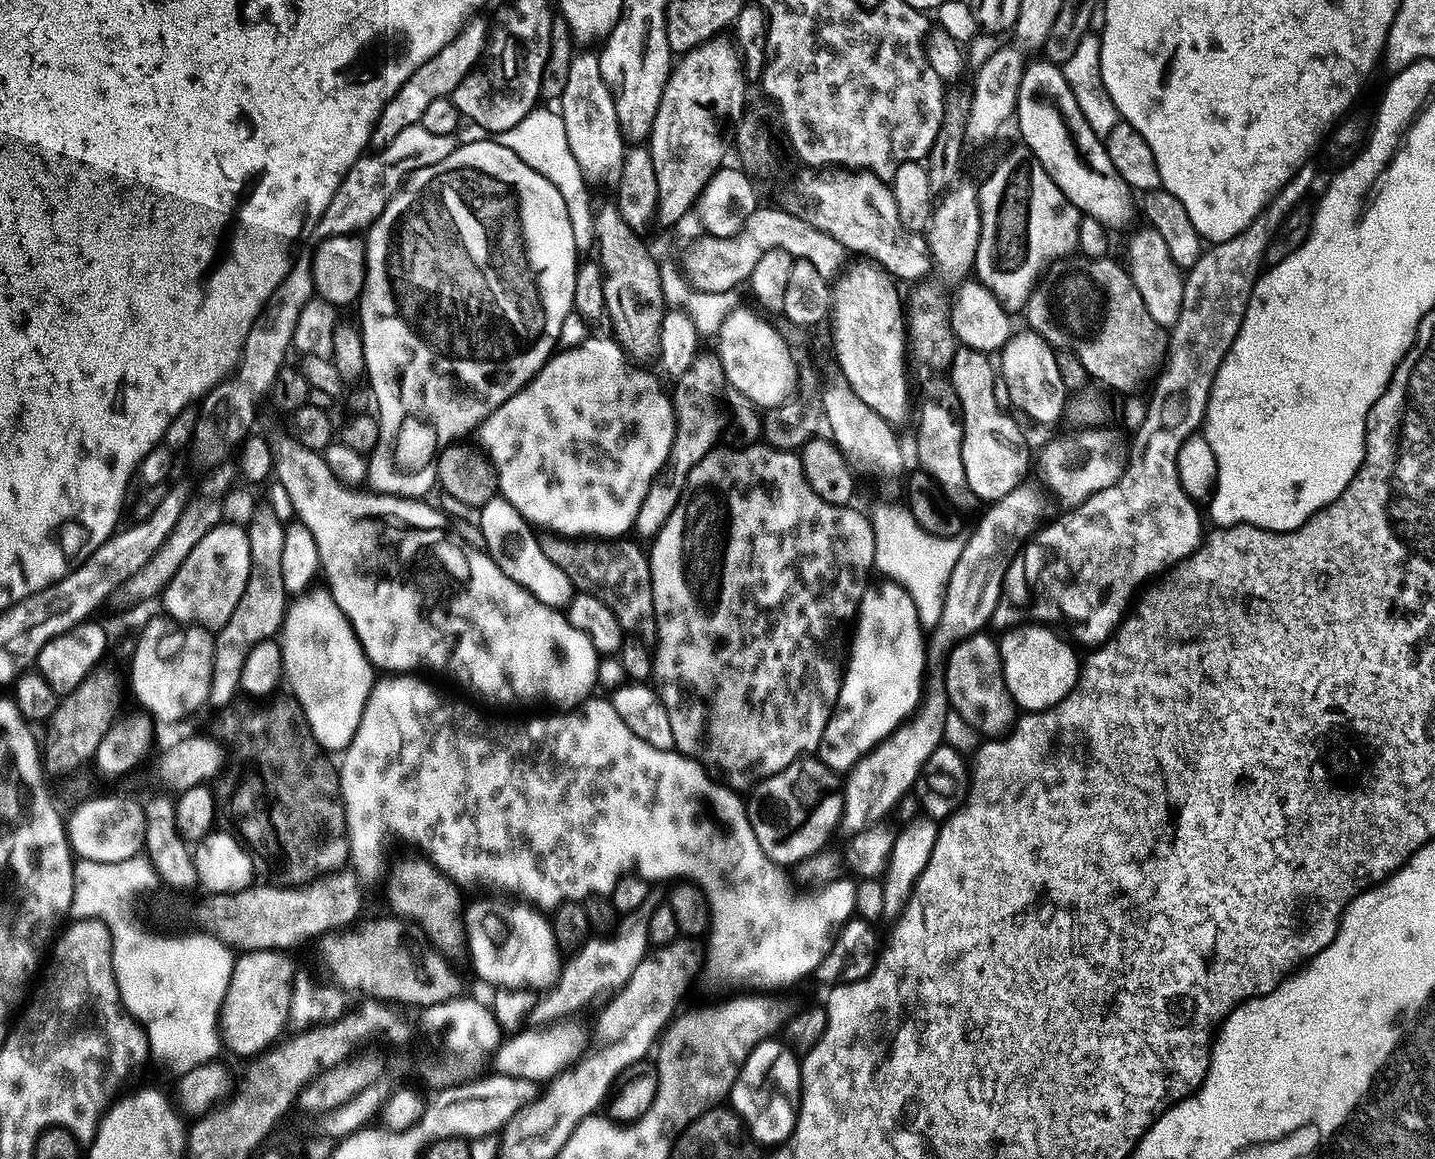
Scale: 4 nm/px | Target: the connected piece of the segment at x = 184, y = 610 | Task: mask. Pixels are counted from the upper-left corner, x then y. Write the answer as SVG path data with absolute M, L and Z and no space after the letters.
M227 522L215 524L198 541L198 546L194 546L194 550L186 554L186 562L178 566L174 578L170 578L170 582L164 587L164 612L173 621L189 620L186 621L189 625L201 625L209 630L226 626L230 614L234 612L234 606L238 604L236 596L241 598L243 591L246 590L251 562L247 527Z

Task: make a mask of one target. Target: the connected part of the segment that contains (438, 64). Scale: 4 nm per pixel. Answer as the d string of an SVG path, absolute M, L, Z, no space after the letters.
M469 19L455 38L446 42L446 46L442 46L442 50L438 50L438 54L434 54L434 58L422 62L422 66L418 66L418 70L414 70L414 74L410 74L410 78L406 78L406 82L402 82L402 86L396 91L394 98L386 101L372 131L370 144L373 149L379 150L390 146L390 142L394 142L394 138L398 138L399 132L406 130L406 126L419 124L422 114L426 114L426 106L430 106L430 102L449 99L452 92L462 82L462 78L466 78L466 74L470 74L472 69L477 67L485 53L486 39L490 34L489 21L487 24L486 21L480 19Z

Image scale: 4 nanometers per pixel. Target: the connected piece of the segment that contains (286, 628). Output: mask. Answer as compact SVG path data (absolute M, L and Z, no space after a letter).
M308 592L297 595L296 600L287 605L284 623L278 633L282 658L284 659L283 679L288 680L291 695L294 696L304 712L308 728L321 747L328 754L340 754L350 746L362 718L362 710L374 683L374 665L368 659L366 649L352 628L346 614L334 602L331 592Z

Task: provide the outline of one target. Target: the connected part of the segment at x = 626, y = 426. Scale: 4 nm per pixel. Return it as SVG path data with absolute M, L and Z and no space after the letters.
M605 336L585 338L573 348L557 351L551 360L544 363L539 374L523 390L513 394L506 402L502 402L502 406L498 406L498 410L491 412L478 429L478 437L480 436L480 442L485 447L482 448L496 468L499 495L504 496L510 506L514 506L530 525L542 524L546 527L544 529L566 538L593 537L592 528L588 528L588 524L592 524L592 508L588 508L588 480L592 480L592 476L612 476L612 480L624 480L624 476L649 476L651 480L654 479L657 473L664 469L676 433L676 415L672 409L672 397L666 388L664 392L663 386L656 381L654 373L647 372L644 369L647 367L633 363L615 339Z

